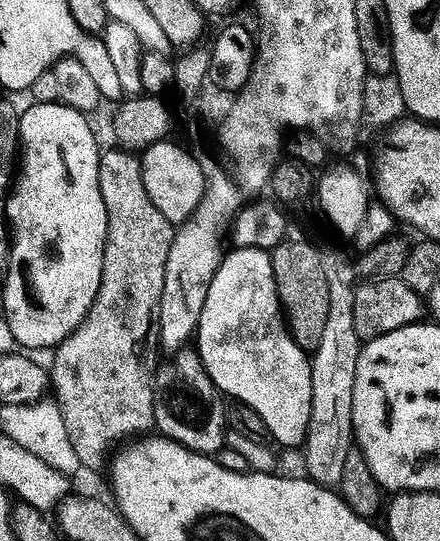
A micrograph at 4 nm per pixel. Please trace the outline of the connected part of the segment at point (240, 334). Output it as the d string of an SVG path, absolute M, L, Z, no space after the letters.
M234 248L233 254L226 256L221 262L219 271L211 283L211 291L207 291L207 303L203 303L203 315L199 319L199 327L195 334L195 348L207 375L216 383L217 388L221 390L226 398L238 397L240 404L261 417L267 430L268 436L273 436L279 444L285 449L300 450L306 443L308 427L311 421L312 413L312 367L313 363L310 354L303 348L299 347L297 341L293 340L288 328L286 318L283 316L281 300L278 295L278 285L275 283L275 271L273 270L273 258L266 250L263 249L239 249Z

